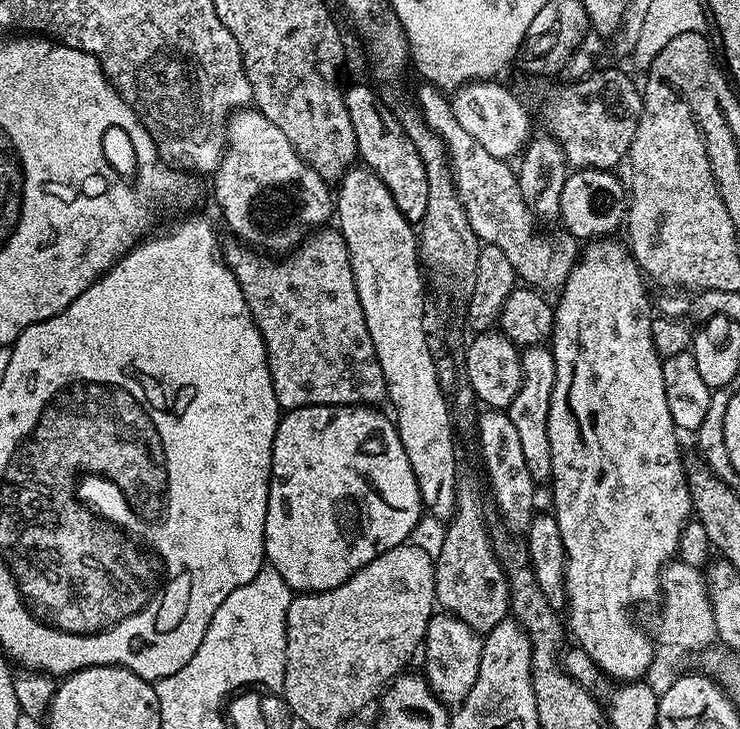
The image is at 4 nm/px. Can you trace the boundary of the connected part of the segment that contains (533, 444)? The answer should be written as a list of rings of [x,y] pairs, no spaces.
[[[548,346],[525,348],[520,353],[522,366],[522,382],[518,394],[514,394],[514,402],[506,410],[510,421],[514,422],[519,433],[519,443],[526,458],[527,469],[536,482],[548,482],[552,479],[552,459],[550,458],[550,434],[548,419],[550,418],[550,398],[554,390],[556,367],[552,357],[552,349]]]

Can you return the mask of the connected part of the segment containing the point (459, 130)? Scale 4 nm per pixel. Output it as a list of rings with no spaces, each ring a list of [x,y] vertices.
[[[427,82],[421,85],[416,92],[415,103],[425,122],[429,124],[429,129],[436,131],[445,143],[458,198],[465,207],[466,217],[474,235],[484,244],[498,246],[498,250],[506,254],[510,266],[514,266],[517,277],[525,285],[548,294],[563,288],[582,251],[576,237],[563,230],[536,232],[538,221],[530,214],[522,198],[513,165],[507,159],[499,160],[483,149],[469,132],[461,127],[461,123],[454,116],[451,99],[441,89]]]

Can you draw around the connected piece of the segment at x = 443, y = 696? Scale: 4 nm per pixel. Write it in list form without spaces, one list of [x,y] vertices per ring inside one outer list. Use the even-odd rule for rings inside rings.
[[[440,610],[433,615],[432,621],[426,626],[426,634],[422,645],[424,669],[422,675],[428,681],[430,690],[446,706],[459,706],[474,690],[474,682],[478,682],[478,666],[482,663],[481,633],[475,632],[466,622],[456,616],[450,616]]]

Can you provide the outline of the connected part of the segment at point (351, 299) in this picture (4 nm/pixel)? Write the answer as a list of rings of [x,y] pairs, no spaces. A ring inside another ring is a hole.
[[[324,226],[313,231],[299,248],[283,258],[269,258],[257,249],[243,243],[225,243],[222,248],[224,264],[232,271],[234,278],[238,278],[238,286],[242,286],[242,298],[246,298],[246,306],[250,306],[250,314],[258,326],[264,339],[266,354],[268,355],[268,369],[274,386],[274,394],[278,398],[281,409],[291,410],[310,406],[311,404],[362,404],[365,406],[379,405],[379,400],[385,399],[388,387],[382,374],[382,366],[376,357],[374,342],[370,342],[370,330],[366,330],[366,318],[362,314],[362,302],[358,302],[358,286],[354,282],[354,270],[350,266],[350,254],[346,250],[344,235],[335,227]]]

